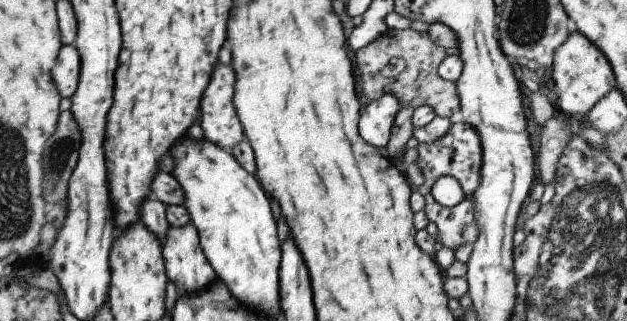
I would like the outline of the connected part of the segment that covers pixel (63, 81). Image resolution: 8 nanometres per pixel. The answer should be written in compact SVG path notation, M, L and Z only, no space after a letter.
M63 45L58 53L58 61L52 69L52 81L60 93L60 97L70 98L78 87L81 59L76 46Z

